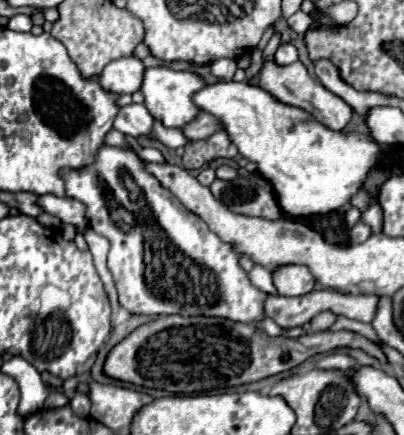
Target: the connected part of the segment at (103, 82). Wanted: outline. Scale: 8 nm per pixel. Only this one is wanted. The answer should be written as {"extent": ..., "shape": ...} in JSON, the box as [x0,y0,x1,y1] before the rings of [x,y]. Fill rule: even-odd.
{"extent":[100,56,144,94],"shape":[[[126,56],[110,62],[100,74],[100,86],[116,94],[134,94],[142,88],[144,62],[136,56]]]}

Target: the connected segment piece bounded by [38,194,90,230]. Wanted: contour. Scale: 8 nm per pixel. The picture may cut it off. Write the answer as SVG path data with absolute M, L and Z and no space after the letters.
M44 194L38 198L38 204L44 208L44 212L60 218L66 224L76 226L78 230L90 228L90 220L86 220L86 206L78 200L58 198L54 194Z

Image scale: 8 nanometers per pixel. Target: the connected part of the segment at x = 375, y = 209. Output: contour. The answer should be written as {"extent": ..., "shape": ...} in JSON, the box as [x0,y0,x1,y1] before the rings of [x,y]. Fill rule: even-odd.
{"extent":[362,202,382,232],"shape":[[[378,202],[372,204],[372,206],[362,214],[362,222],[366,222],[366,224],[372,228],[372,232],[380,232],[380,230],[382,230],[382,208],[380,208]]]}

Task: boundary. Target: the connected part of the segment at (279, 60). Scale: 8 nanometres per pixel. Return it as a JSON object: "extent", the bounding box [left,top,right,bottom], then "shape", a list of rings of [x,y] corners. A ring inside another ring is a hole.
{"extent":[274,44,298,66],"shape":[[[280,44],[278,46],[278,52],[274,54],[274,62],[276,64],[288,66],[288,64],[292,64],[296,60],[298,60],[298,52],[296,52],[296,48],[292,44]]]}

